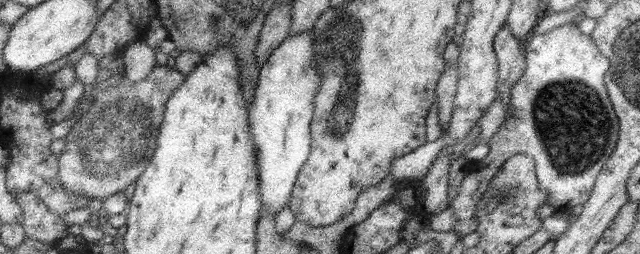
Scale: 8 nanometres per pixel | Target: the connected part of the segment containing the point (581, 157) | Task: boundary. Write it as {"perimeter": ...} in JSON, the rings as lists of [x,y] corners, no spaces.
{"perimeter":[[[569,22],[543,34],[531,34],[523,42],[523,46],[525,47],[525,71],[521,73],[517,83],[513,83],[513,87],[509,89],[509,109],[505,112],[504,120],[487,142],[487,155],[474,164],[467,161],[463,179],[457,187],[451,205],[448,206],[455,217],[452,231],[457,238],[466,236],[475,229],[475,225],[469,225],[469,222],[476,216],[476,208],[479,206],[483,192],[491,176],[511,156],[515,154],[531,156],[539,188],[549,192],[546,205],[559,209],[585,203],[593,189],[595,178],[615,149],[619,136],[619,121],[611,109],[611,103],[607,99],[607,91],[603,85],[603,73],[607,71],[609,61],[595,47],[589,35],[583,34],[576,24]]]}

